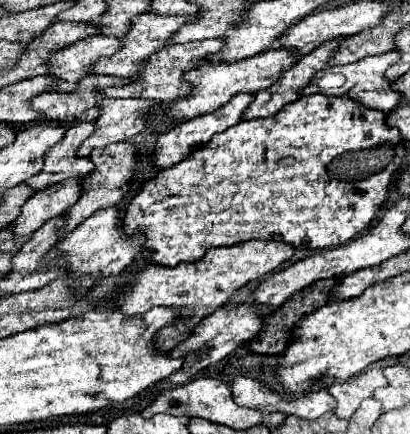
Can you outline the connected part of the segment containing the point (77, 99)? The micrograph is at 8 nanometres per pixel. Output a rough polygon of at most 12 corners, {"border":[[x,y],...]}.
{"border":[[85,77],[77,93],[43,93],[33,109],[55,121],[95,121],[103,93],[137,77]]}

